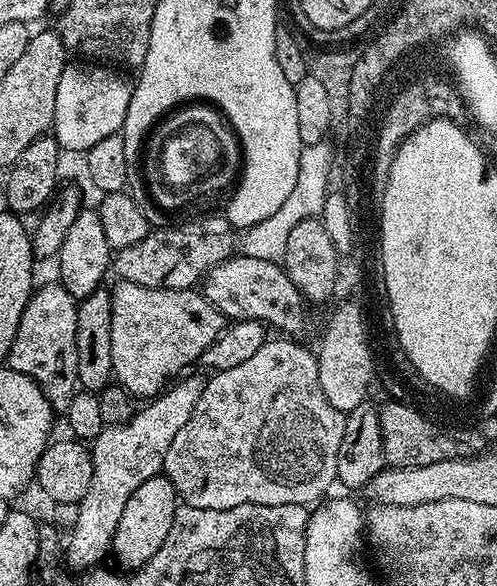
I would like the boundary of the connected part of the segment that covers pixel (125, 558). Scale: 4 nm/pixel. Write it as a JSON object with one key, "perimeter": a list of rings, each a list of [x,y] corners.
{"perimeter":[[[162,473],[143,481],[123,508],[123,517],[119,517],[119,529],[115,529],[112,558],[117,558],[128,569],[142,567],[155,553],[159,553],[159,545],[167,541],[167,533],[171,533],[171,521],[175,517],[179,506],[178,493],[175,485]]]}

